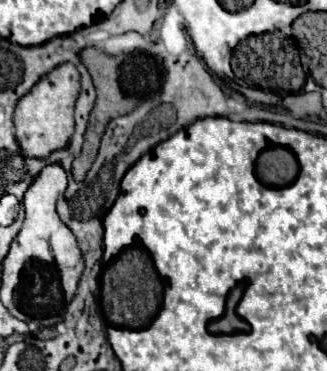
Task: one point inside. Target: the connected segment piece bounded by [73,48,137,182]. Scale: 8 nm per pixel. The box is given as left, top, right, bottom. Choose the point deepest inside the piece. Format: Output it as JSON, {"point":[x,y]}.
{"point":[111,102]}

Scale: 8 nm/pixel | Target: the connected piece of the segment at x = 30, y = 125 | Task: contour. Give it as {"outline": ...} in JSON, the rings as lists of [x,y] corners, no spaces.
{"outline":[[[61,64],[45,74],[15,108],[15,138],[25,156],[47,158],[51,152],[67,148],[73,136],[73,106],[79,96],[79,72],[73,64]]]}

